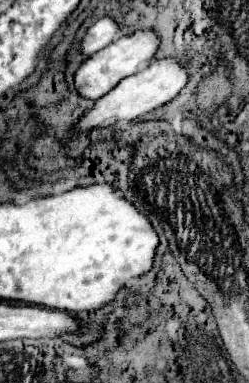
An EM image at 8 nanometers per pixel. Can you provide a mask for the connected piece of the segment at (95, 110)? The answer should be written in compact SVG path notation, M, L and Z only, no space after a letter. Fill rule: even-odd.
M163 57L155 63L151 63L147 69L123 79L113 91L109 91L105 97L97 99L97 103L81 117L81 121L77 123L77 129L85 131L85 129L93 129L93 127L125 125L141 115L165 105L173 97L177 97L179 91L187 85L187 81L189 81L187 63L177 57Z

